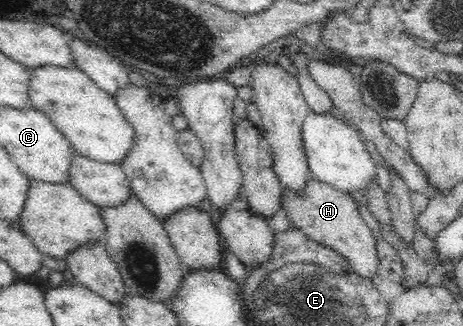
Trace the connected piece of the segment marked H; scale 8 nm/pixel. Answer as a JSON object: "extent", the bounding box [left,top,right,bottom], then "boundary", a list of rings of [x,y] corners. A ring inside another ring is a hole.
{"extent":[282,178,380,280],"boundary":[[[313,178],[309,179],[307,188],[301,196],[297,196],[290,190],[284,190],[284,188],[282,193],[283,210],[295,228],[301,229],[309,238],[327,248],[332,248],[334,252],[343,256],[359,277],[369,280],[378,274],[380,268],[377,251],[379,237],[363,221],[359,205],[350,193],[344,193],[330,184],[319,182]]]}

